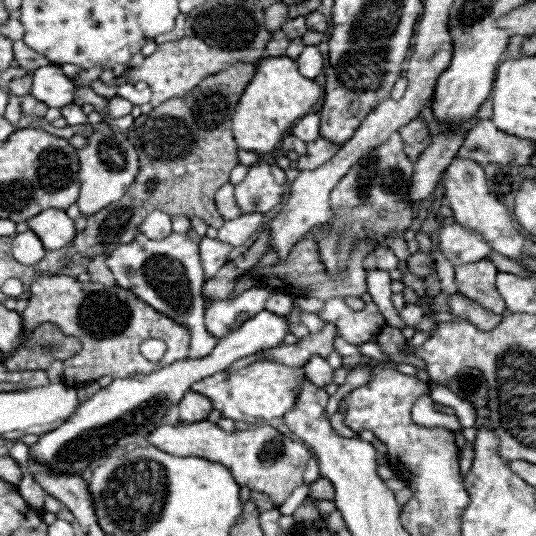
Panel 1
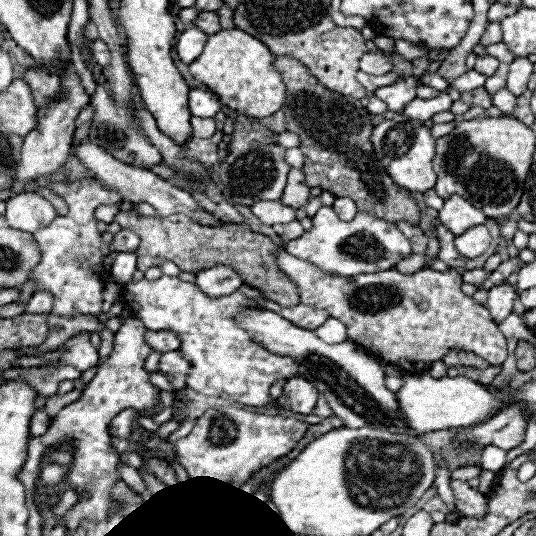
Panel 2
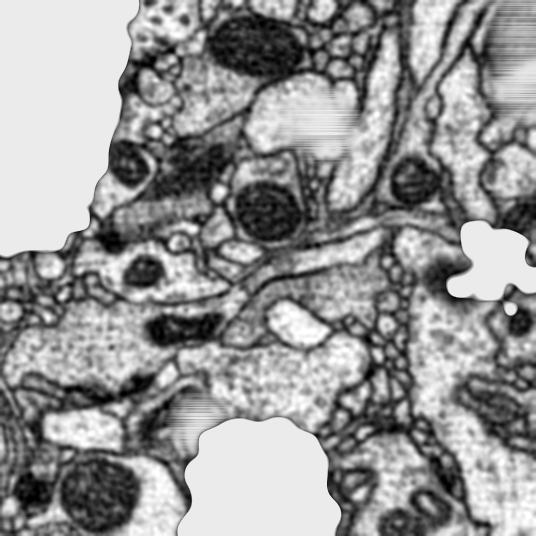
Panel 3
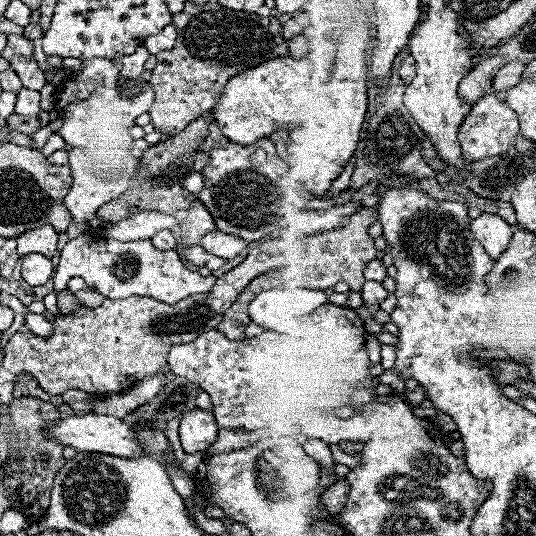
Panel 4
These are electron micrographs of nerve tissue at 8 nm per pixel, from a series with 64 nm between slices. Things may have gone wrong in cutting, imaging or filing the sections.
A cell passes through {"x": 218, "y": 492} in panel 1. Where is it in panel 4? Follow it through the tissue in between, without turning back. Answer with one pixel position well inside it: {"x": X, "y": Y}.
{"x": 127, "y": 507}

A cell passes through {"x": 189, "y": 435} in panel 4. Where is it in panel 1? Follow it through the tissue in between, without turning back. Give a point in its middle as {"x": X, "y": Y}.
{"x": 193, "y": 408}

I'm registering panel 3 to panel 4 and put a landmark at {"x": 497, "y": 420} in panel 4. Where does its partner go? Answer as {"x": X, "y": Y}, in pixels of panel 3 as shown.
{"x": 500, "y": 463}

